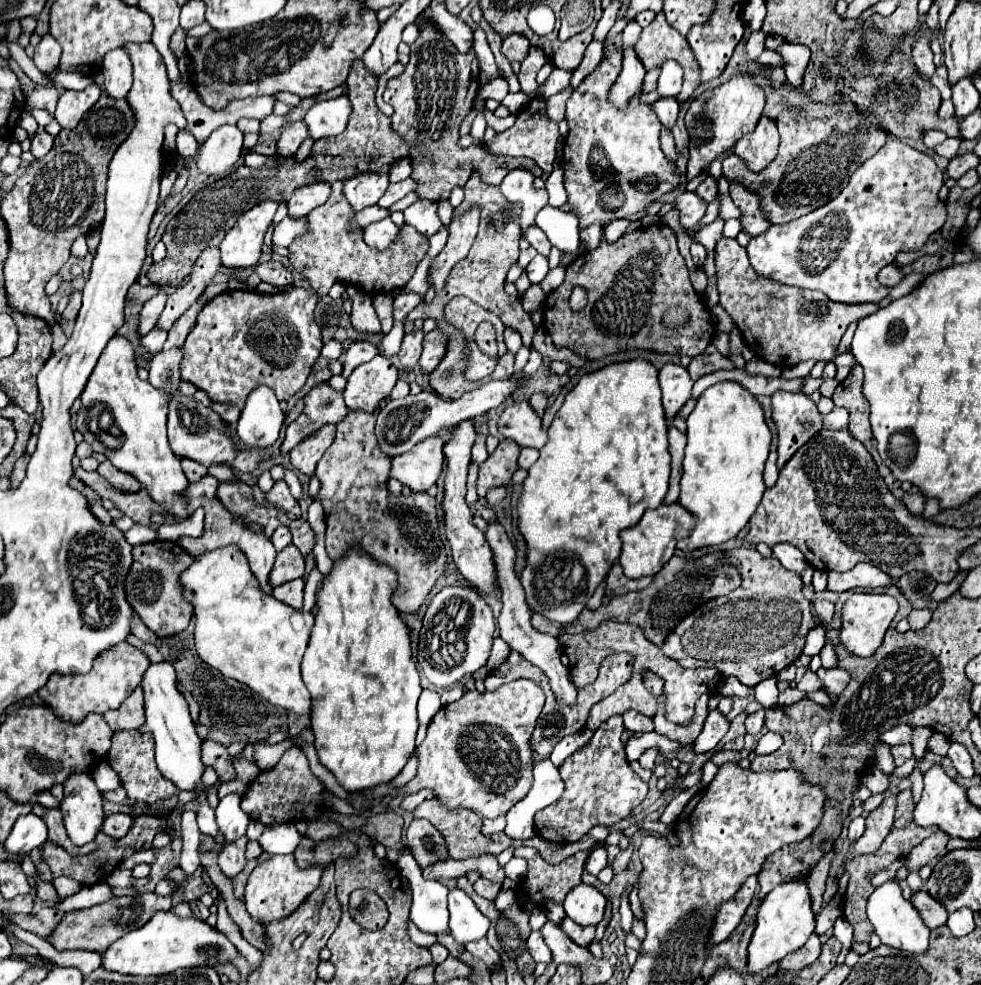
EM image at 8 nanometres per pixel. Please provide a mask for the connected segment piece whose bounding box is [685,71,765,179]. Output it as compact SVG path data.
M735 73L727 83L709 89L701 93L699 97L687 101L687 113L685 113L685 125L689 131L689 151L691 159L687 165L687 179L693 179L699 175L717 155L733 147L745 133L749 133L765 107L765 91L761 85L757 85L755 77L751 73Z

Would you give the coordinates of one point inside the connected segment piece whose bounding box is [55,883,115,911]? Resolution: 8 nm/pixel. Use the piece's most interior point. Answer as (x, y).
(88, 896)

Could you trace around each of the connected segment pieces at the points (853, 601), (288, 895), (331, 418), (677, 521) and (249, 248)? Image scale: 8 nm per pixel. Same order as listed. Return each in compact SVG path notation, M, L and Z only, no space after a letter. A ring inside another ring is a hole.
M853 593L843 605L843 625L841 625L841 643L847 651L859 657L869 657L881 645L885 631L889 629L899 603L887 593Z
M271 855L269 859L261 861L251 871L245 887L245 905L253 921L271 923L273 919L283 919L293 913L309 897L309 893L317 889L321 873L323 869L317 869L317 865L309 865L309 869L297 869L293 855Z
M327 381L317 383L307 395L305 395L305 411L287 427L285 441L281 451L291 451L299 441L315 433L321 425L327 423L339 423L349 413L349 407L343 401L343 391L333 389Z
M663 503L661 507L647 511L635 527L625 529L625 533L621 533L623 549L621 549L619 563L623 567L623 573L631 579L639 579L639 577L645 577L645 575L659 573L663 569L663 565L673 557L677 541L687 537L693 531L695 521L697 519L693 517L693 513L689 513L679 503L673 503L673 505Z
M267 199L245 211L221 241L221 263L225 267L253 267L259 261L261 245L277 203Z

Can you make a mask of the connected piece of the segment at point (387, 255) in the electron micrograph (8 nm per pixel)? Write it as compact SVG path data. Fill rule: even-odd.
M335 181L331 185L329 201L309 213L309 233L289 245L289 263L303 279L311 283L311 289L319 297L327 295L333 283L349 283L369 295L397 291L411 279L417 265L427 255L429 239L411 225L405 225L405 235L401 235L397 245L389 247L387 251L371 251L361 237L363 229L357 227L347 231L353 217L355 211L343 195L343 181Z

